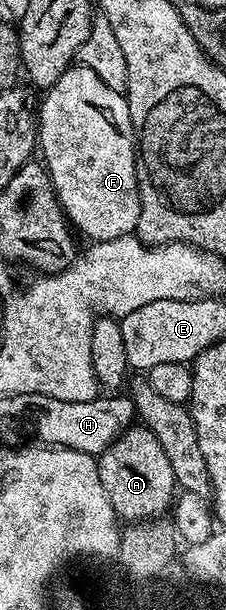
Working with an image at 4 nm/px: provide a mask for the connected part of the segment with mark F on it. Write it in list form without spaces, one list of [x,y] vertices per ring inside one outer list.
[[[75,63],[64,71],[64,75],[60,75],[60,79],[56,79],[56,83],[50,89],[45,90],[43,97],[46,98],[43,99],[42,105],[40,101],[40,108],[36,113],[38,118],[37,148],[40,150],[40,157],[45,164],[46,170],[50,173],[50,182],[56,191],[58,202],[62,204],[62,211],[67,222],[79,234],[82,232],[84,236],[90,237],[89,240],[91,242],[131,236],[137,230],[138,220],[140,219],[140,191],[138,190],[138,163],[136,160],[134,128],[132,127],[132,119],[130,118],[125,96],[116,91],[112,91],[112,87],[106,86],[104,79],[100,79],[100,75],[96,75],[96,71],[92,71],[88,67]]]

